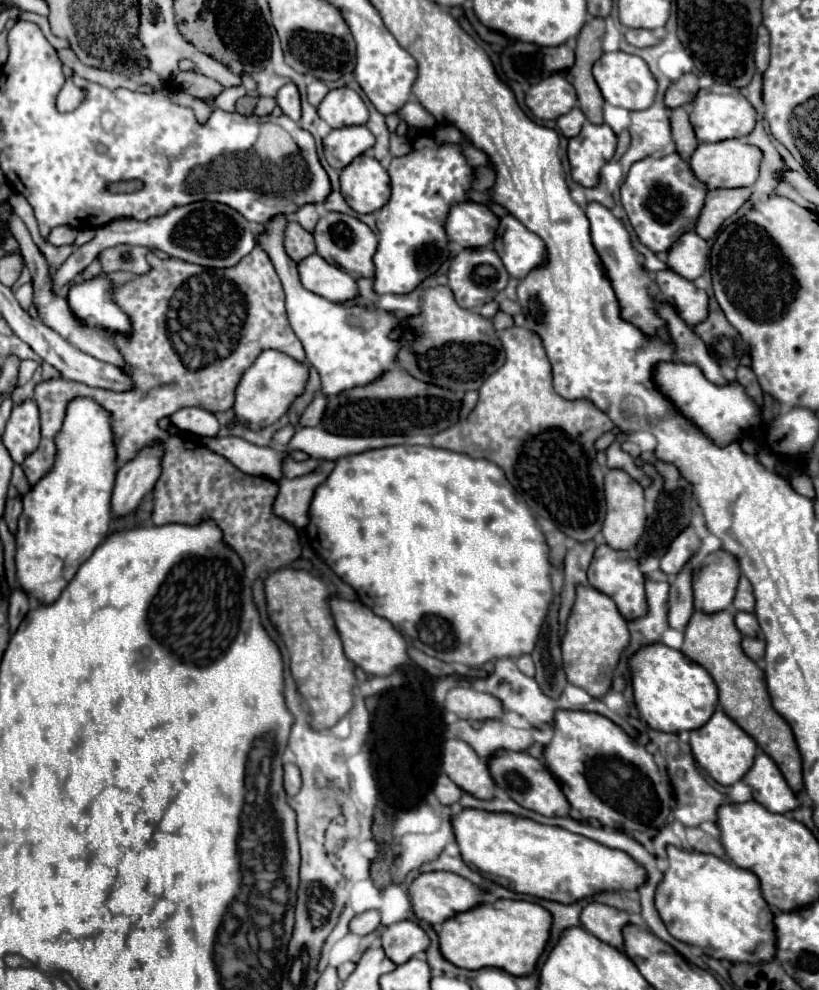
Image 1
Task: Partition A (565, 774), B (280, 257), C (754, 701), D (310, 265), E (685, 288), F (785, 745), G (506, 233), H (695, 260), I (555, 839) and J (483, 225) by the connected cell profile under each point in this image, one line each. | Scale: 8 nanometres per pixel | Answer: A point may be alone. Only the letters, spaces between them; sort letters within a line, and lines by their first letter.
A
B
C F
D
E
G
H
I
J

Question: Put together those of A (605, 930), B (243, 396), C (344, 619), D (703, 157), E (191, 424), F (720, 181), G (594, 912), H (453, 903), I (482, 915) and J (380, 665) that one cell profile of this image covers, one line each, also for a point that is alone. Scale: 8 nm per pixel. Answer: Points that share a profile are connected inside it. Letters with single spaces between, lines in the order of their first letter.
A G
B
C J
D F
E
H
I

